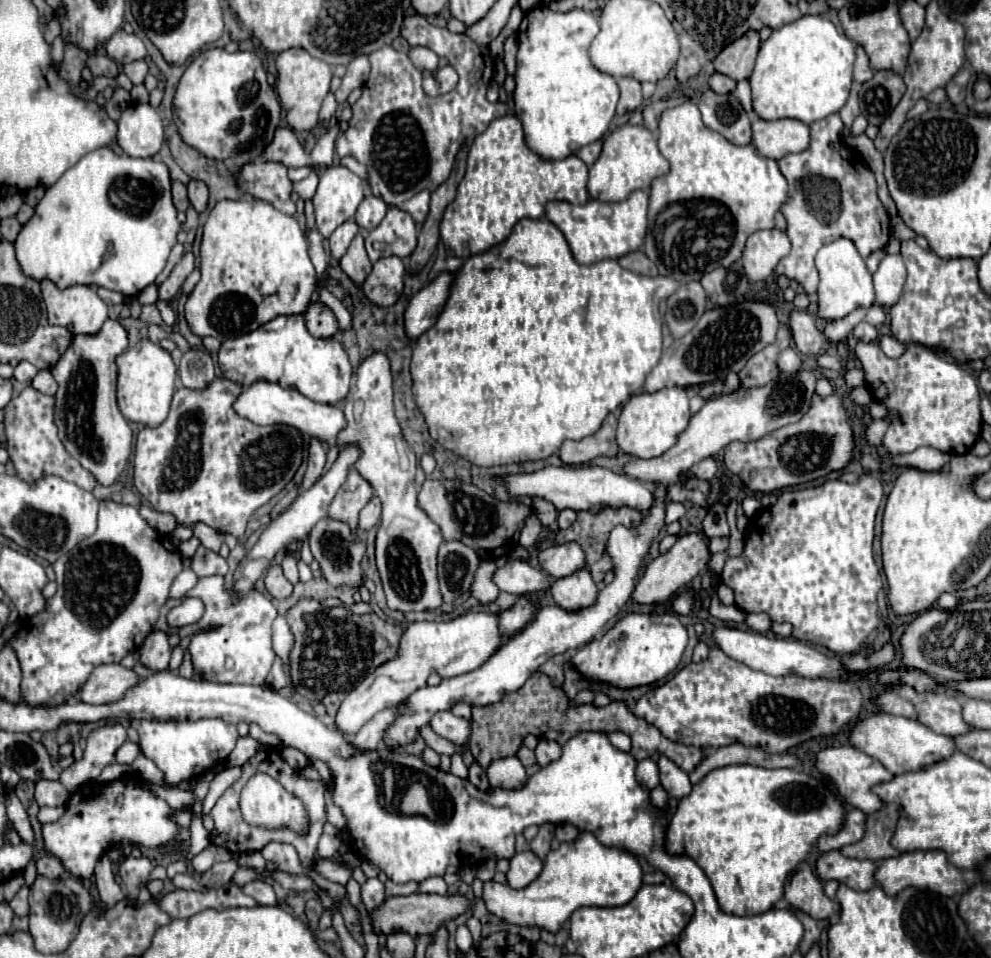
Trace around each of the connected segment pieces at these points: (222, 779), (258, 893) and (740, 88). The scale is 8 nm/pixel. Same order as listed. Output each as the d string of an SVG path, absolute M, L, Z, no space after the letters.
M229 767L229 769L223 769L219 773L215 773L215 777L211 779L209 783L209 793L203 801L203 813L209 813L211 807L215 805L215 801L225 793L227 787L231 787L237 779L241 777L241 769L239 767Z
M261 879L251 881L251 883L245 883L241 889L245 891L245 895L251 895L259 905L277 905L273 887L269 883L261 881Z
M743 79L743 81L737 83L733 95L741 101L741 105L743 105L747 111L751 111L751 89L749 89L749 81L747 81L747 79Z

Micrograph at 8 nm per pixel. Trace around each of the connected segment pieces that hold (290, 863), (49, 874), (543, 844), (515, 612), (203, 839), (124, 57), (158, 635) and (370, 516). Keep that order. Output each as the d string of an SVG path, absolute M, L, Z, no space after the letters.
M269 843L261 849L261 855L275 863L277 869L285 871L285 873L291 873L291 875L301 875L303 873L303 865L297 857L297 851L291 847L291 845L285 845L285 843Z
M43 855L37 861L37 875L43 875L47 879L61 879L63 873L65 873L65 869L63 869L61 861L51 857L51 855Z
M551 823L549 827L543 827L543 833L537 833L537 837L531 841L531 851L533 851L537 857L545 859L545 855L547 855L549 849L551 849L551 839L553 839L553 835L555 835L555 825L553 825L553 823Z
M521 597L521 601L517 601L511 609L501 613L499 627L505 635L517 633L517 631L521 631L521 627L525 627L531 621L533 613L535 613L535 607L527 601L527 597Z
M197 817L193 823L191 823L191 847L189 847L189 863L193 859L193 855L201 853L207 845L209 845L209 833L203 829L201 825L201 817Z
M119 29L117 33L113 33L107 41L105 41L105 49L107 55L111 59L115 59L121 65L127 65L131 61L143 59L145 57L145 45L137 35L129 35L123 29Z
M151 631L145 639L145 643L139 649L141 663L155 671L165 671L169 667L171 659L171 645L169 637L163 631Z
M373 495L371 501L359 513L359 527L363 531L369 531L379 519L381 519L381 501Z

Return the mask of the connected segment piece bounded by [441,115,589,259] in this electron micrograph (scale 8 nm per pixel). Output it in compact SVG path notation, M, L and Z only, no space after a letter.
M505 115L489 123L487 131L475 137L467 171L457 187L455 201L445 209L441 221L441 239L445 249L461 259L487 251L501 243L513 225L523 219L539 219L545 213L547 201L587 203L587 165L579 157L569 155L561 161L549 161L535 155L523 139L521 121L515 115Z

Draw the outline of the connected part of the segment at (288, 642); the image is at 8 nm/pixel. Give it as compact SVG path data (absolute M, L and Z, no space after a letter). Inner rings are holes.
M277 615L277 619L273 621L273 649L285 661L285 665L289 663L291 645L293 645L293 635L289 631L289 625L283 615Z

